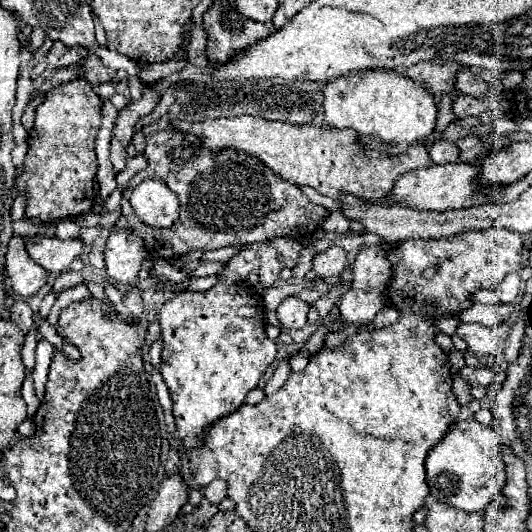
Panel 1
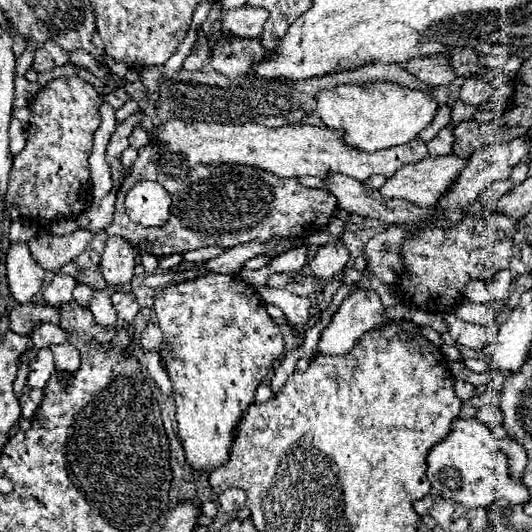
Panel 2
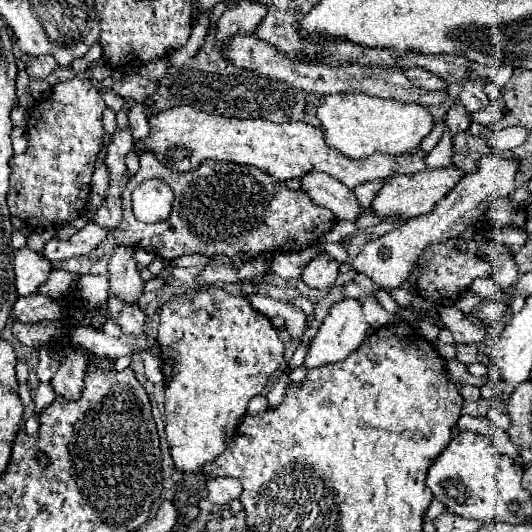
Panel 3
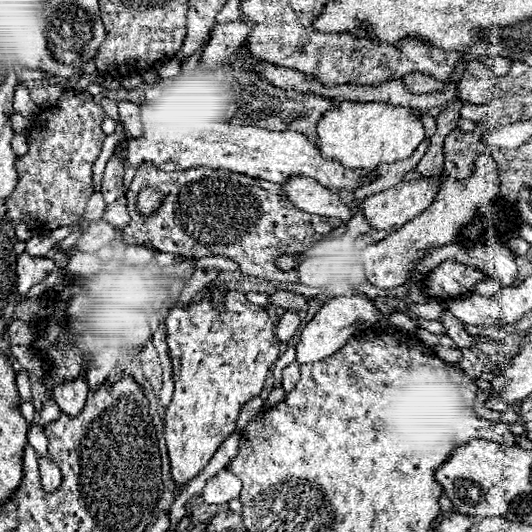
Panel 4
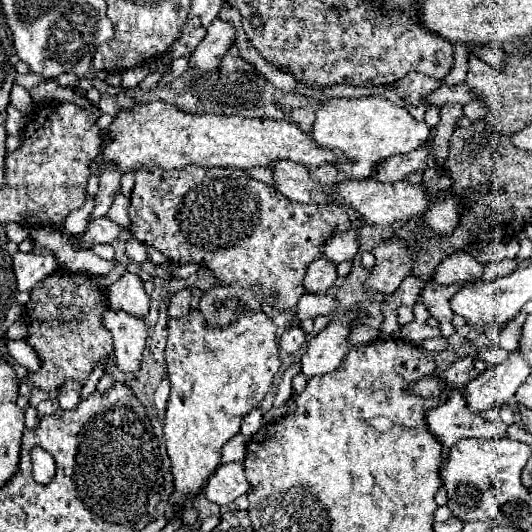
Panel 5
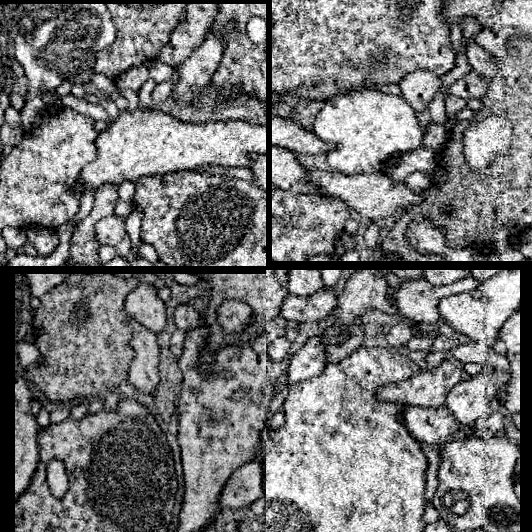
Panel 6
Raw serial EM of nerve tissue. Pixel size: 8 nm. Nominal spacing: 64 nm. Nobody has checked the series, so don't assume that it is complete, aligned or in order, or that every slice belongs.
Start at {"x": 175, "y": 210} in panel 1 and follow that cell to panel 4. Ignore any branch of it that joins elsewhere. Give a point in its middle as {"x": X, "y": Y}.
{"x": 149, "y": 201}

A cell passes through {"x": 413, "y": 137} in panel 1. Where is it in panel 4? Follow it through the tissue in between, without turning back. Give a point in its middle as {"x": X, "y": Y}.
{"x": 361, "y": 136}

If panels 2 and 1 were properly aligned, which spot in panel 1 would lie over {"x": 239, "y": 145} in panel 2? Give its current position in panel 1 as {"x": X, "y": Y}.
{"x": 242, "y": 138}

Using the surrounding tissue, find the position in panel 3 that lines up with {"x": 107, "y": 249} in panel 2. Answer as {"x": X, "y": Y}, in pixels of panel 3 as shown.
{"x": 111, "y": 251}

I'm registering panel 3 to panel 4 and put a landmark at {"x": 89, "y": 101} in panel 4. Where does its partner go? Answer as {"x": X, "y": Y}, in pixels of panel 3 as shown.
{"x": 88, "y": 95}

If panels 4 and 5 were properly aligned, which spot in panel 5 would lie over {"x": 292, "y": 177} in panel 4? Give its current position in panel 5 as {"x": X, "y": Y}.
{"x": 293, "y": 168}

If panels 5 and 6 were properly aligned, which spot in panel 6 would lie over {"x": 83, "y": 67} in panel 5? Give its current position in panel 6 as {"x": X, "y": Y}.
{"x": 83, "y": 71}

